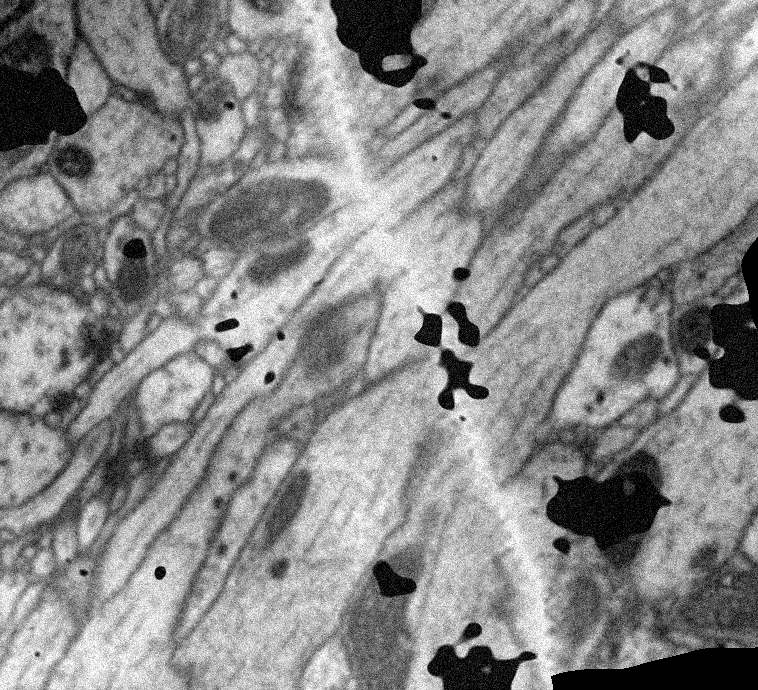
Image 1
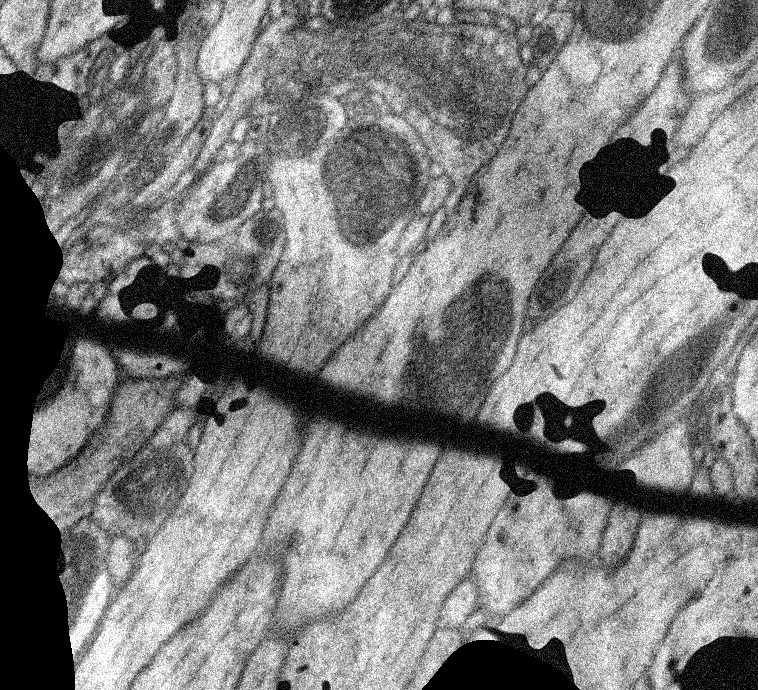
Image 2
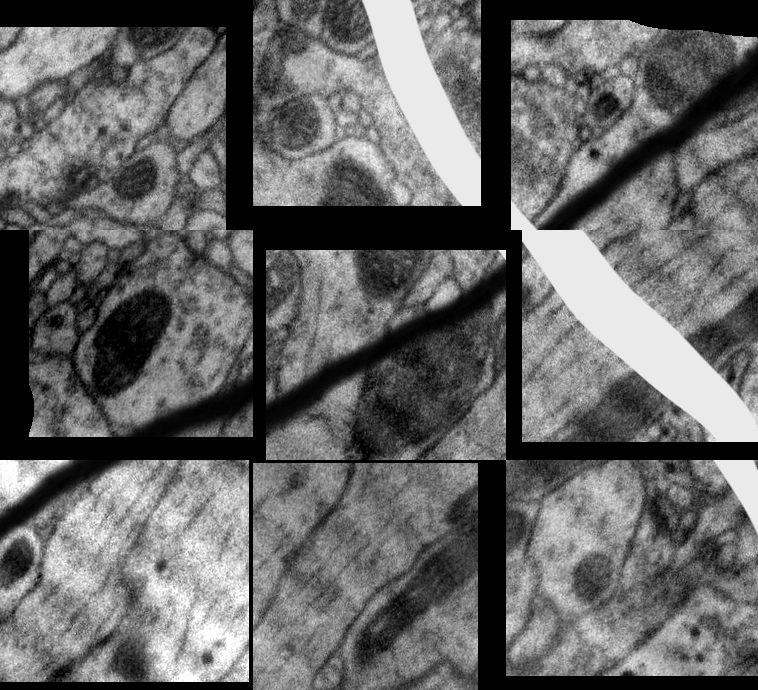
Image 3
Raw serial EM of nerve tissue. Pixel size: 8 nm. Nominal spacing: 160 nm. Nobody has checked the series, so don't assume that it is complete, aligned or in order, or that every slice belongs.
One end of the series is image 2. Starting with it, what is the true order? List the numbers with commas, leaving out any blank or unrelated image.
2, 3, 1

